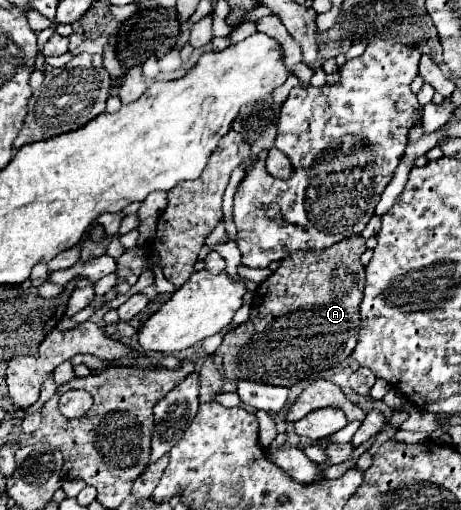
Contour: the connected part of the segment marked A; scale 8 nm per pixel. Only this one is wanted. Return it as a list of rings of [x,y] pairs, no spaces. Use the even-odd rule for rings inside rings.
[[[351,236],[343,242],[337,242],[329,250],[295,252],[283,258],[281,266],[257,288],[249,320],[239,328],[231,330],[217,348],[217,356],[223,358],[225,378],[245,378],[289,388],[301,380],[311,380],[319,372],[329,370],[341,364],[347,356],[351,356],[361,326],[359,304],[365,286],[365,266],[361,264],[361,254],[365,250],[365,238]]]

